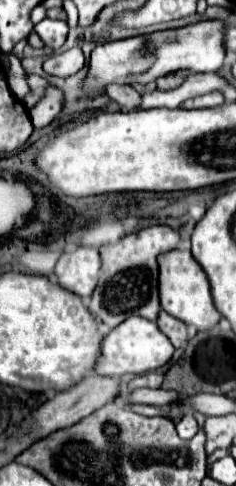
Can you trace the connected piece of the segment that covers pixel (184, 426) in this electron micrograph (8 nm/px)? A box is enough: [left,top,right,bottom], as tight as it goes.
[176,413,198,439]

